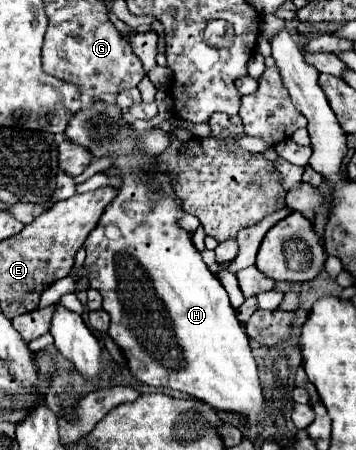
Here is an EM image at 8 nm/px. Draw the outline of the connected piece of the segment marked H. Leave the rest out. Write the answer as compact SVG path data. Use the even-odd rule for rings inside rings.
M83 100L83 106L65 130L65 138L77 146L85 146L93 160L99 160L105 154L115 156L111 168L119 170L117 176L121 178L121 186L117 188L117 196L105 208L97 228L85 242L85 272L89 272L89 288L99 290L103 296L103 310L111 316L109 336L123 350L131 374L149 386L169 386L171 390L185 392L217 410L241 414L249 424L257 424L265 402L247 334L237 320L235 308L219 278L203 262L189 232L177 224L183 218L183 208L169 184L169 176L157 166L157 158L143 150L139 134L131 128L123 110L113 102Z

